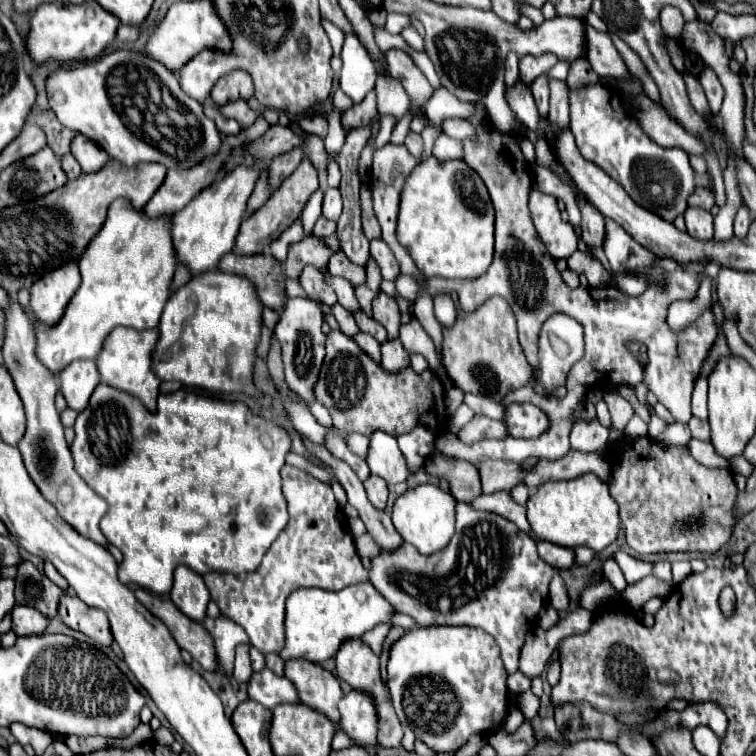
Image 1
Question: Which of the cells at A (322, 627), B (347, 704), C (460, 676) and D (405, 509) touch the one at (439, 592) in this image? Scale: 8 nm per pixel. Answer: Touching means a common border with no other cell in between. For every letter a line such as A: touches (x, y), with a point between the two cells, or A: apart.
A: touches (383, 596)
B: apart
C: touches (473, 627)
D: touches (441, 548)

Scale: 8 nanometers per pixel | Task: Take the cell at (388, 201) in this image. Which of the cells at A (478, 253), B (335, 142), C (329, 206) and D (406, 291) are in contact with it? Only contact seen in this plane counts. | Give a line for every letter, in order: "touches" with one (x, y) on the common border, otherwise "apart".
A: touches (395, 226)
B: apart
C: apart
D: touches (412, 275)

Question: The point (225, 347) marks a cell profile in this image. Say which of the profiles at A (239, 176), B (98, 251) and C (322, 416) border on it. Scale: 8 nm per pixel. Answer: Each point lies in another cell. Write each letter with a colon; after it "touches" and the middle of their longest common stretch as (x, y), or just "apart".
A: touches (204, 271)
B: touches (163, 308)
C: apart

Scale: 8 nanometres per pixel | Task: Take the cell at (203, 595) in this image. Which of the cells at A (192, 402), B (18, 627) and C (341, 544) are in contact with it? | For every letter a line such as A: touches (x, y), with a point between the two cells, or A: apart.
A: touches (187, 567)
B: apart
C: touches (207, 587)

